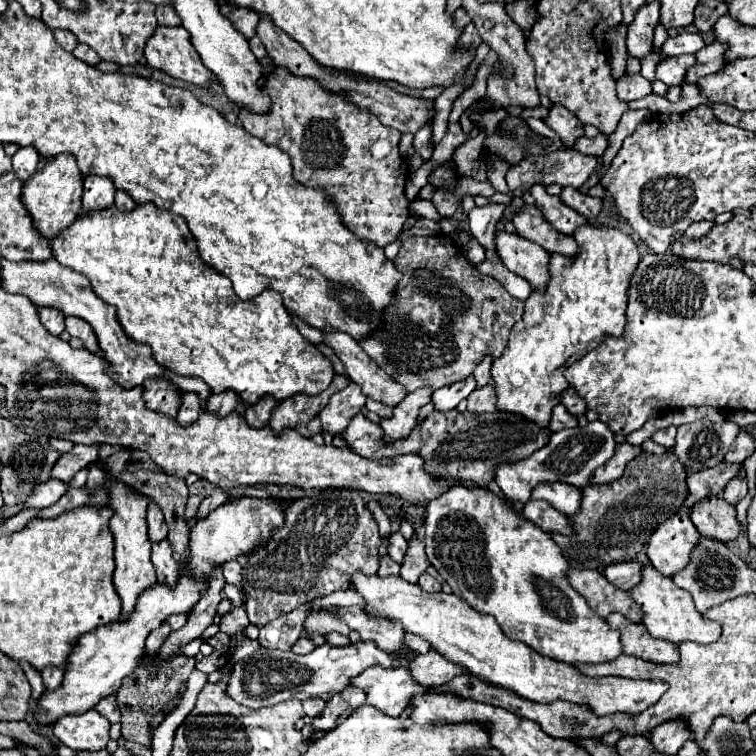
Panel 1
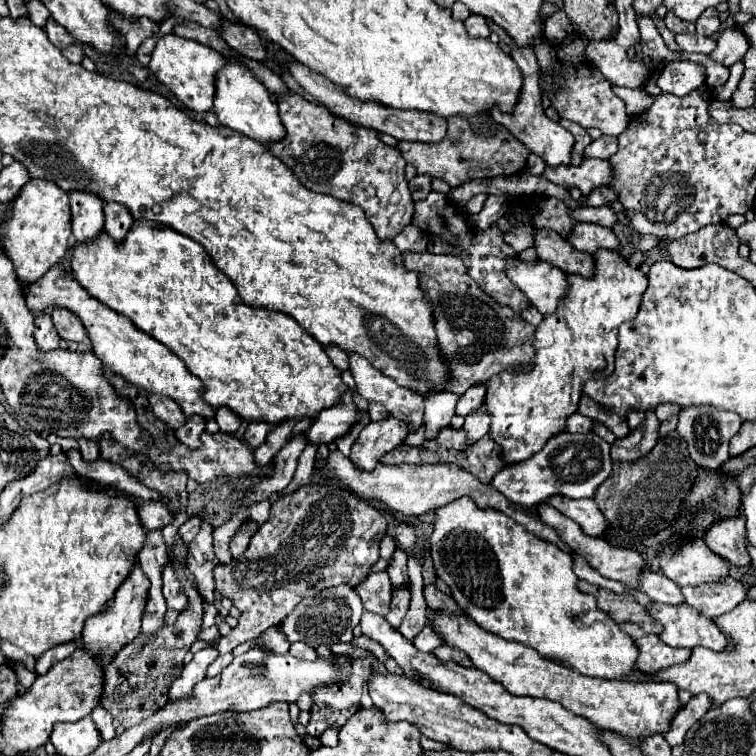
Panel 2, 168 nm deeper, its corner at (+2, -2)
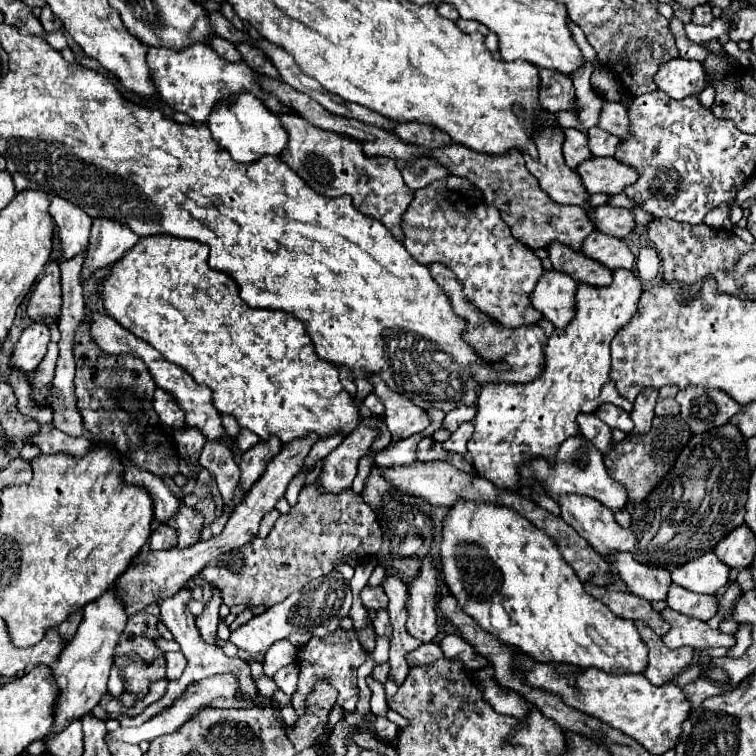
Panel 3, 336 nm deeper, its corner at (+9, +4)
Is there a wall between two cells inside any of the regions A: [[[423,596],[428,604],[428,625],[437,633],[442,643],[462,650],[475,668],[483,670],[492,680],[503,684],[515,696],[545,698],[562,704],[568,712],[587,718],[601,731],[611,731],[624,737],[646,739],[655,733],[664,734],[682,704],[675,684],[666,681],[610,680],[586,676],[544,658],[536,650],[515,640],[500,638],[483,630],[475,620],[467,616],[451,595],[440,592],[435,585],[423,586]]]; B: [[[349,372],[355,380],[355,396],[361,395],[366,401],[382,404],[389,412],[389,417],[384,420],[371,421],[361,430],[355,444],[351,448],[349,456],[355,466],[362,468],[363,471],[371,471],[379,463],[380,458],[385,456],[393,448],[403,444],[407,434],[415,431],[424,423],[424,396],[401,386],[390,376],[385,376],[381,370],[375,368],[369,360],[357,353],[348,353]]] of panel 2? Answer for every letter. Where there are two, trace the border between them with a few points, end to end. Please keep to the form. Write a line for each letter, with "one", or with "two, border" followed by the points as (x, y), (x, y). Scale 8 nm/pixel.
A: two, border (428, 607), (432, 606), (447, 612), (461, 611)
B: two, border (389, 415), (405, 422), (409, 431)

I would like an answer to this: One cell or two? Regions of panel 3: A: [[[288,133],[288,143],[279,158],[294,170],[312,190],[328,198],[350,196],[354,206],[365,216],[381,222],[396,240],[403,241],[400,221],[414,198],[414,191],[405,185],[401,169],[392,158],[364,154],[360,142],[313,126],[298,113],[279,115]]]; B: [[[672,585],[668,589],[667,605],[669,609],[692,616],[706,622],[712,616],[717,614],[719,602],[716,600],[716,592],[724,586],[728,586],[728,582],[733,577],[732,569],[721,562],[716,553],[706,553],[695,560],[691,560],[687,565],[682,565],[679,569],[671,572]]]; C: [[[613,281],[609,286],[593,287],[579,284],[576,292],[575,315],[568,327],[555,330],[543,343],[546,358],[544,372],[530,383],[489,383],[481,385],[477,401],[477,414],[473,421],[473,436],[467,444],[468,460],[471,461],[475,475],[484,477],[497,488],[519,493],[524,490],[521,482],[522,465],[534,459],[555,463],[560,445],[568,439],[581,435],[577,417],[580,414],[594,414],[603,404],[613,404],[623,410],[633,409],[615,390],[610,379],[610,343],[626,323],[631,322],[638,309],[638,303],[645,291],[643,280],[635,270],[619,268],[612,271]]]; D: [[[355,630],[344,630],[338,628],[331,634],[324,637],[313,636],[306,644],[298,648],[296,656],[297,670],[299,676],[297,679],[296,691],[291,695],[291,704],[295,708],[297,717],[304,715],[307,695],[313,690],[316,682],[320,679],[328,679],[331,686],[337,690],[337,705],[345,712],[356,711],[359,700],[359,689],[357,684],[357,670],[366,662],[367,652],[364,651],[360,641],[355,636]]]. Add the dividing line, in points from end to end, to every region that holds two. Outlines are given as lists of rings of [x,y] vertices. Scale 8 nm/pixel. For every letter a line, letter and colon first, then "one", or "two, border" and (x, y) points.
A: one
B: two, border (673, 584), (675, 583), (685, 589), (698, 593), (713, 595)
C: one
D: one

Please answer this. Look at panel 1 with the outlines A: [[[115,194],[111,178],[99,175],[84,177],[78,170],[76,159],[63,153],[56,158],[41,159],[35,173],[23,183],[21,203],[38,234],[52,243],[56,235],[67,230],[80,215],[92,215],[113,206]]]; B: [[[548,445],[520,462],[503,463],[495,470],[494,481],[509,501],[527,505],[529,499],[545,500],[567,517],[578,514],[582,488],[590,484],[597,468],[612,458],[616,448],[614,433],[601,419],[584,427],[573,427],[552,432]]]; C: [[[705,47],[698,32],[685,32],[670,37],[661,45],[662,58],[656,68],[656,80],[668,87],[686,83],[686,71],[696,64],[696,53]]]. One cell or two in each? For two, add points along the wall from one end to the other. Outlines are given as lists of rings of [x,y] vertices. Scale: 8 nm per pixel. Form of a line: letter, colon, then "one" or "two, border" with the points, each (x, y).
A: two, border (84, 177), (82, 180), (80, 209), (82, 214)
B: two, border (581, 489), (563, 481), (542, 482), (531, 492), (532, 498)
C: two, border (695, 55), (685, 53), (672, 56), (666, 55), (664, 57)

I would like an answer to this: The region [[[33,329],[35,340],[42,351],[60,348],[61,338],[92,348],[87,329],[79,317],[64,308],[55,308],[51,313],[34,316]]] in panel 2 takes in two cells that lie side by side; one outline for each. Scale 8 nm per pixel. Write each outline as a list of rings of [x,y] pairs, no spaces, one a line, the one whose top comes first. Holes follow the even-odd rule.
[[[55,308],[50,315],[59,337],[67,341],[83,343],[92,348],[87,329],[73,312],[64,310],[64,308]]]
[[[41,313],[33,317],[34,336],[42,351],[60,348],[61,337],[56,332],[50,313]]]

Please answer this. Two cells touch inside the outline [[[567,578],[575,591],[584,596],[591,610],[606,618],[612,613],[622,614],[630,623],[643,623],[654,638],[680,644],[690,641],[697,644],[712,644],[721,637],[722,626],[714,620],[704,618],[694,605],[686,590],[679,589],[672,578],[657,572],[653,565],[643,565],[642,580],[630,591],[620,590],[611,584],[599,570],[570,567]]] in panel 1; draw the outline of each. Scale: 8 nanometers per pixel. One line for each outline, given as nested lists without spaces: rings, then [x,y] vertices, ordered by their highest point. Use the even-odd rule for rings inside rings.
[[[643,565],[642,580],[629,594],[642,610],[642,623],[654,638],[680,644],[690,641],[697,644],[712,644],[721,637],[722,626],[714,620],[704,618],[694,605],[694,600],[686,590],[679,589],[672,578],[657,572],[653,565]]]
[[[570,567],[567,578],[575,591],[584,596],[591,610],[606,618],[612,613],[622,614],[630,623],[642,623],[642,610],[629,591],[611,584],[599,570]]]

